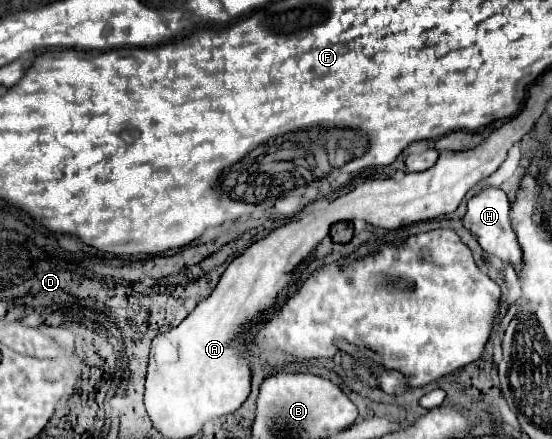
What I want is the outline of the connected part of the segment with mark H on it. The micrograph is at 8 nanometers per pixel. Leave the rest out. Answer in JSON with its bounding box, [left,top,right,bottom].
[462,187,524,271]

